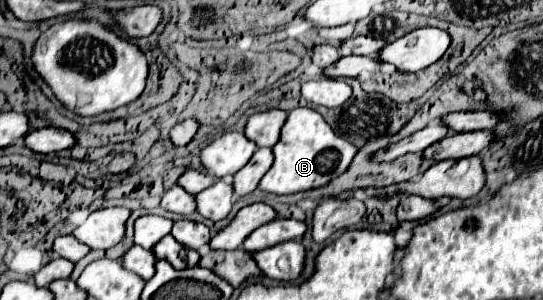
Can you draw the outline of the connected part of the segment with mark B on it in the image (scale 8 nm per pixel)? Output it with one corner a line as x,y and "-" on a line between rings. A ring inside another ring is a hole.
295,108
287,114
287,120
281,128
281,138
271,150
275,162
271,170
261,178
259,188
273,194
291,194
323,186
345,172
357,152
351,142
337,136
333,128
323,120
323,116
311,108

